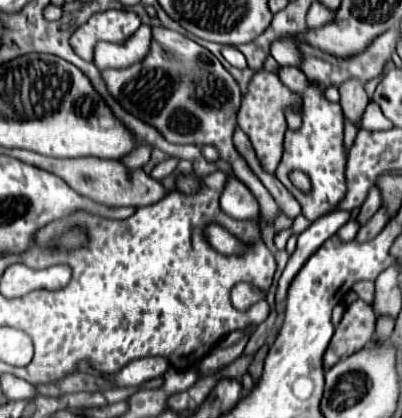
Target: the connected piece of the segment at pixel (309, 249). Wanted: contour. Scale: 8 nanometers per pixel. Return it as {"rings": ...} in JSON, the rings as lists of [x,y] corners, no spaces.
{"rings":[[[334,211],[328,213],[324,217],[320,217],[318,221],[314,221],[304,233],[298,235],[298,245],[296,251],[292,253],[292,257],[288,259],[288,265],[280,277],[278,283],[278,295],[276,295],[276,303],[282,305],[286,301],[286,293],[288,293],[288,285],[294,279],[294,275],[302,269],[302,265],[310,259],[310,255],[330,237],[334,235],[344,223],[348,222],[348,217],[351,217],[349,211]]]}

